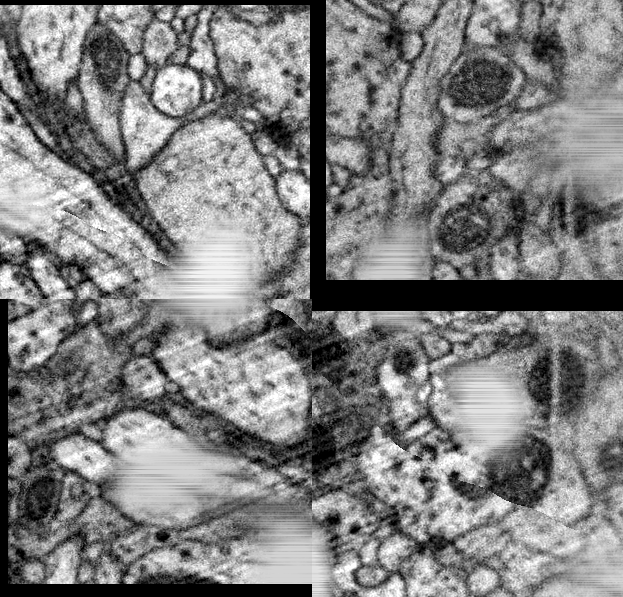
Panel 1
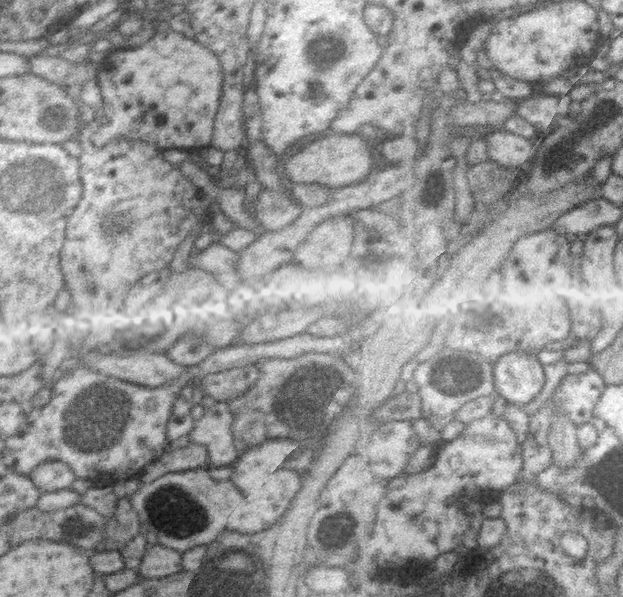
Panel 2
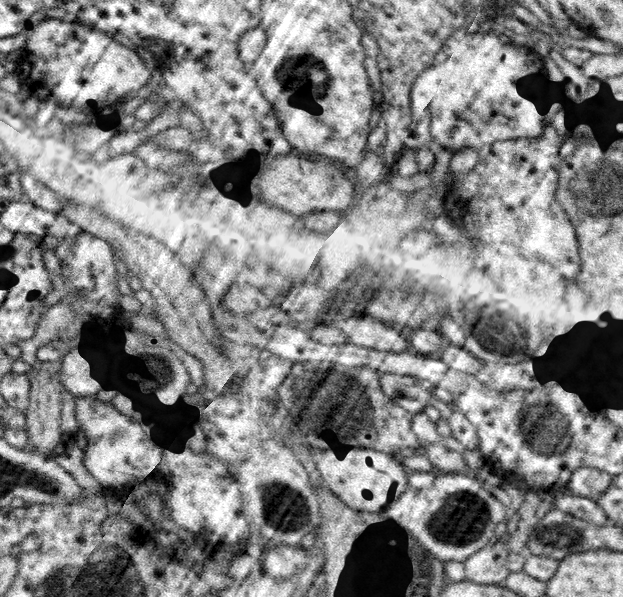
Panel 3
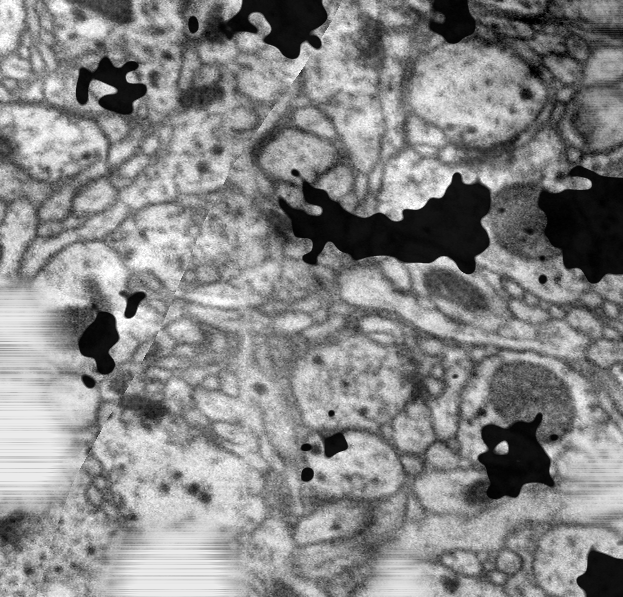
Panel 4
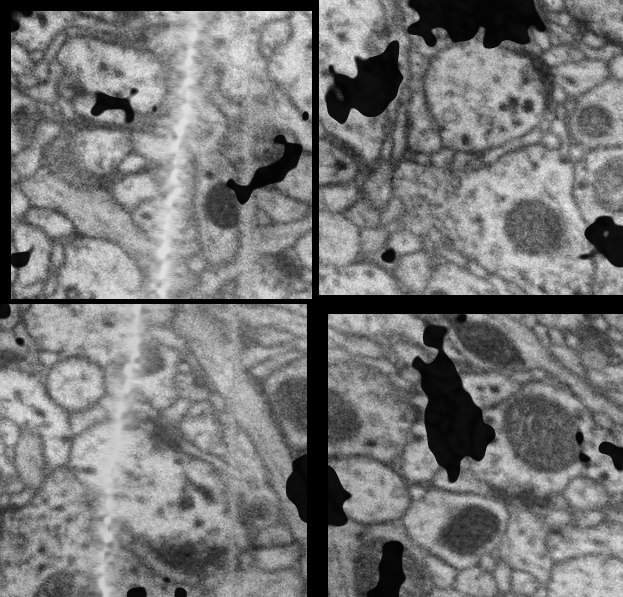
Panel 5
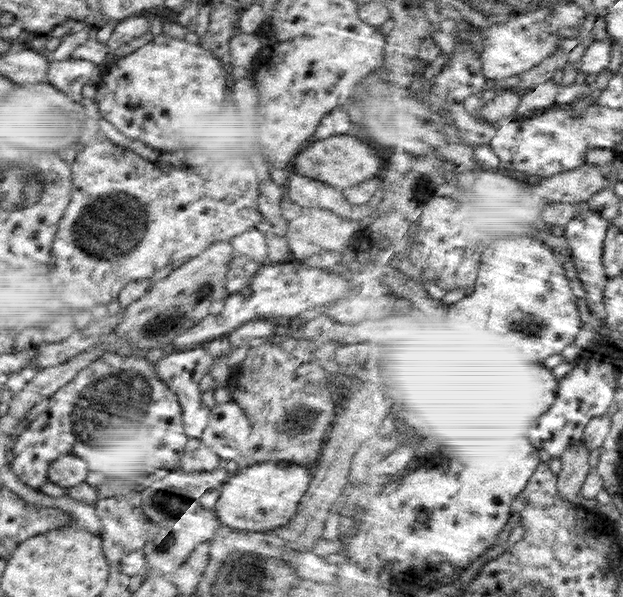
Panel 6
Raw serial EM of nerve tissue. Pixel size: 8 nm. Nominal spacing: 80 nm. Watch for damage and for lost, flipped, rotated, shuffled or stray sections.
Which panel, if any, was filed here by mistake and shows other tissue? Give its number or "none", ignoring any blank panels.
1

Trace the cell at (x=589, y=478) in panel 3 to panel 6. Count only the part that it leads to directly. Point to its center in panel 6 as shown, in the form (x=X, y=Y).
(x=67, y=471)

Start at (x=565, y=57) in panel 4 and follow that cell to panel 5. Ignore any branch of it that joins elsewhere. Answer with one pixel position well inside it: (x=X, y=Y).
(x=578, y=78)

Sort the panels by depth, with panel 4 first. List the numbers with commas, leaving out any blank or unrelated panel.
4, 6, 5, 2, 3

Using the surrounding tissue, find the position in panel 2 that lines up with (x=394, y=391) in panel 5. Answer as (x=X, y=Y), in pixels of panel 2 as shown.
(x=245, y=371)

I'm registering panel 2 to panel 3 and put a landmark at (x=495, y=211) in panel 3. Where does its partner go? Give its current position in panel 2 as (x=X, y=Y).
(x=146, y=210)

